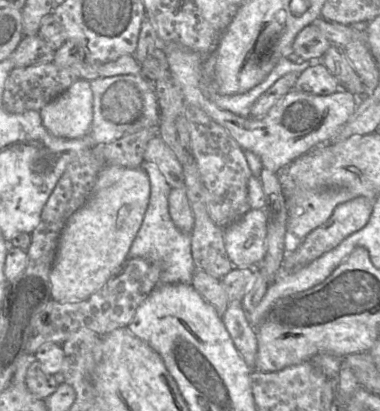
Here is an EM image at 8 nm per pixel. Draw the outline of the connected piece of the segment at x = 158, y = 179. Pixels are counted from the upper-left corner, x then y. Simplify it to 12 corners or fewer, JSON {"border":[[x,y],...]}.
{"border":[[154,163],[129,257],[156,262],[159,284],[192,284],[191,235],[169,214],[172,187]]}

